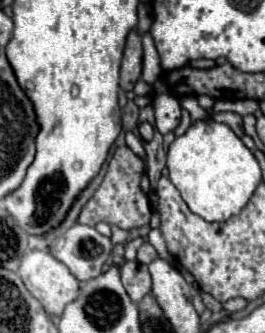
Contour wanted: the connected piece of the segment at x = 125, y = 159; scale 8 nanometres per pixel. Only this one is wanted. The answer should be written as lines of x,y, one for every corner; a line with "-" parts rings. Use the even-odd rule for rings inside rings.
126,145
118,147
114,151
110,163
108,163
108,171
106,171
100,187
96,189
96,193
92,195
92,199
80,211
78,223
94,227
96,223
104,221
104,223
116,225
120,229
128,229
128,231
146,225
150,221
152,211
150,211
150,199
148,199
148,195
140,187
140,179
142,179
144,169
146,169
146,163
144,163
142,157
138,157

